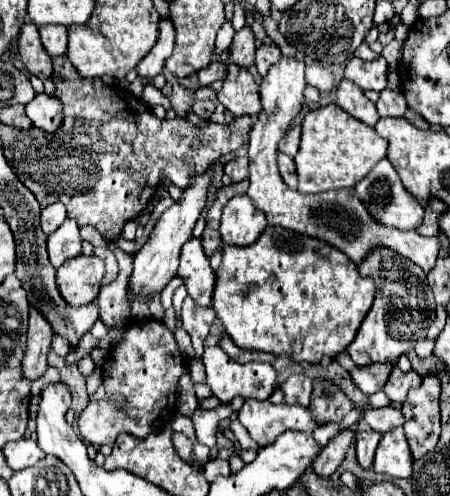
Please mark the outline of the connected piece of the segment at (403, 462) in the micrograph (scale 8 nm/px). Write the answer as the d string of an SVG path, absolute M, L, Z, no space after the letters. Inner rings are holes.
M402 427L390 429L388 433L382 435L372 469L392 479L394 477L408 479L412 475L412 455L410 455Z

